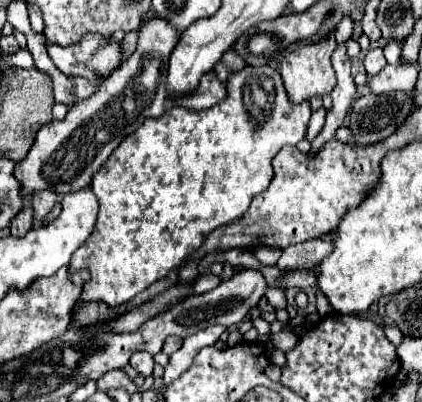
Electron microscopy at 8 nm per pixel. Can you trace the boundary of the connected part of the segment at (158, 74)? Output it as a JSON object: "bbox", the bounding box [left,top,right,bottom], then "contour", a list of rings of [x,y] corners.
{"bbox":[16,17,180,197],"contour":[[[154,17],[138,31],[136,51],[94,91],[92,97],[74,103],[62,121],[50,121],[40,127],[26,159],[16,165],[16,181],[22,185],[24,197],[34,191],[56,191],[58,195],[74,193],[90,185],[92,175],[106,163],[108,155],[146,119],[156,119],[166,111],[166,67],[170,51],[180,41],[180,33],[172,23]]]}

